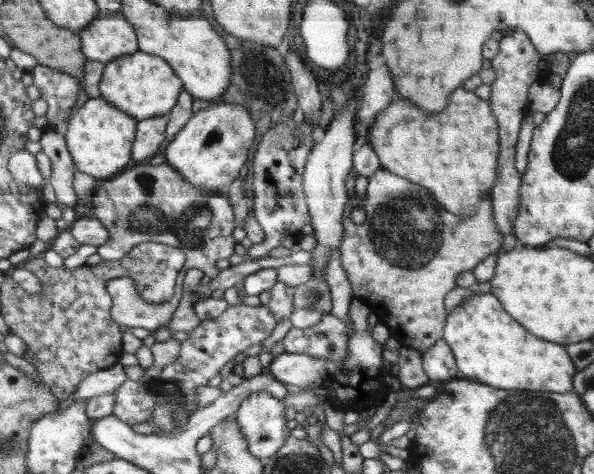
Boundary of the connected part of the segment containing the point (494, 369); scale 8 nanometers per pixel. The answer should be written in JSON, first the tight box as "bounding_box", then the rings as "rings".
{"bounding_box":[443,291,577,394],"rings":[[[476,291],[463,299],[463,303],[457,309],[448,311],[443,340],[452,351],[459,377],[504,390],[527,388],[527,390],[560,394],[573,392],[572,381],[575,380],[577,371],[567,352],[567,346],[548,342],[529,334],[521,324],[517,324],[517,321],[509,316],[508,311],[504,309],[503,302],[494,294]]]}

